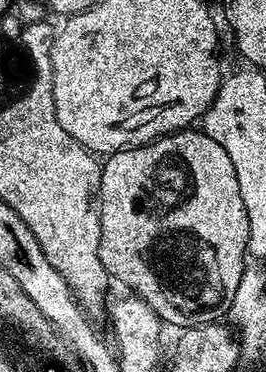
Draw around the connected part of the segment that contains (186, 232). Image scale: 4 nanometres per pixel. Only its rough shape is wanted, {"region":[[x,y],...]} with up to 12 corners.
{"region":[[203,130],[111,153],[100,261],[176,330],[227,317],[250,218]]}

